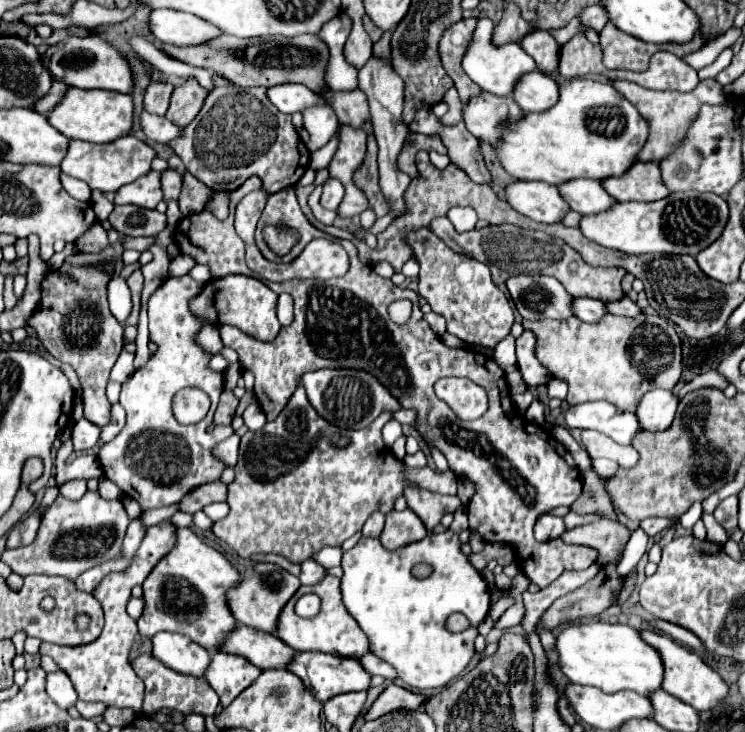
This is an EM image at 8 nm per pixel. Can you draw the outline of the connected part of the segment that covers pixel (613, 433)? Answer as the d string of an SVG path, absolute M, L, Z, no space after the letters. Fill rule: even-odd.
M586 401L570 405L564 413L568 427L598 429L620 445L632 445L632 439L642 431L634 413L618 411L608 401Z

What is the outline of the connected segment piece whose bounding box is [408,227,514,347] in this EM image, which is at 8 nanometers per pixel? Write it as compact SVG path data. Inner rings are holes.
M426 227L410 233L408 243L412 245L416 259L420 261L418 293L428 299L432 311L440 313L446 319L448 333L480 347L496 347L506 335L510 335L514 313L506 295L492 283L486 263L452 251Z

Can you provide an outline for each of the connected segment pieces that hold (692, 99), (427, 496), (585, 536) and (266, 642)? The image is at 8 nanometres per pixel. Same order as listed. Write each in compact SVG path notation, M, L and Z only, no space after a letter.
M704 79L698 83L698 87L690 93L680 93L680 91L650 91L644 89L636 83L628 83L628 81L614 81L612 85L616 85L616 89L632 103L636 105L636 109L640 111L642 117L648 119L650 123L650 135L648 141L644 145L644 149L640 151L640 161L662 161L676 145L678 141L684 137L684 131L688 129L688 123L696 117L698 109L702 103L724 103L724 91L722 85L716 83L716 79Z
M406 489L404 497L408 501L408 507L424 521L428 533L434 531L446 513L454 513L458 507L462 507L462 501L458 497L428 493L424 489Z
M600 519L582 527L574 527L562 535L566 543L588 545L598 551L598 563L612 563L622 557L622 551L630 539L630 529L620 521Z
M242 625L232 631L222 651L242 655L260 669L284 669L284 663L296 655L296 651L276 635L260 633Z

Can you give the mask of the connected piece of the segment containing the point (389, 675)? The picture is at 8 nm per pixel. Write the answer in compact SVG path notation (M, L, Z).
M366 653L362 659L360 659L362 667L372 673L372 675L380 675L380 677L386 677L386 679L396 679L396 671L392 671L392 667L388 667L388 663L384 663L382 659L376 659L376 655L372 653Z

